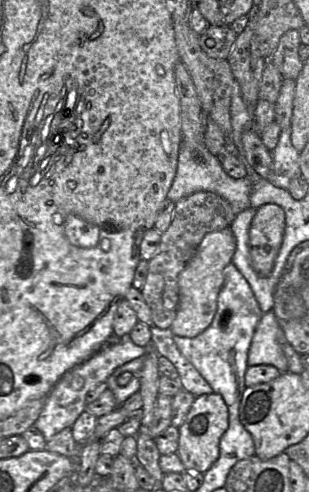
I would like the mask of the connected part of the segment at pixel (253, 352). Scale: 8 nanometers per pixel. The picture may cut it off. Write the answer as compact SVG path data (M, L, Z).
M273 310L263 313L248 351L248 366L267 364L275 366L281 373L288 371L288 362L281 345L284 338Z

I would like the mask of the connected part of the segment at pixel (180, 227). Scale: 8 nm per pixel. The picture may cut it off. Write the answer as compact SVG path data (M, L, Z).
M207 191L193 193L175 203L169 228L162 233L156 254L148 261L148 273L141 293L151 313L153 325L171 329L179 303L178 277L208 233L229 228L236 214L221 196Z

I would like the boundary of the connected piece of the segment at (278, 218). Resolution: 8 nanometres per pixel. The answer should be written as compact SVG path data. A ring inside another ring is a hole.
M264 204L256 210L249 230L251 266L261 277L271 274L285 232L285 212L277 204Z

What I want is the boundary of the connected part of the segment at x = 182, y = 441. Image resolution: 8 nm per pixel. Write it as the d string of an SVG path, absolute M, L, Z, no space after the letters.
M210 393L195 397L195 400L180 427L178 448L185 469L206 472L219 457L219 442L229 425L228 407L220 394Z

